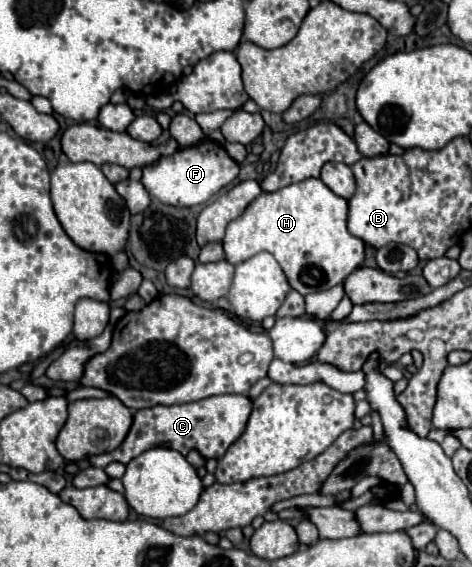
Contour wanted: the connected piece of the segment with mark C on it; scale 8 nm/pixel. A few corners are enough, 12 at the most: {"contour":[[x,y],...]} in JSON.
{"contour":[[214,395],[134,413],[102,469],[158,445],[222,459],[244,433],[252,399]]}

